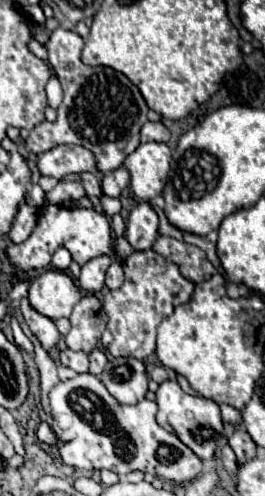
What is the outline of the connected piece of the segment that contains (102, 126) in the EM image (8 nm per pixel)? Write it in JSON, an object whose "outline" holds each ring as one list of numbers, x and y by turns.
{"outline":[[57,27,45,47,49,53,49,65,57,73,65,95,63,103,57,109,57,119,53,123,43,121,31,129,29,137,25,139,27,151,37,155,57,145,83,145,95,155,97,171,109,173,121,167,125,157,139,145,139,129,147,121,149,107,145,105,139,89,123,73,117,73,117,77,109,77,103,67,83,65,83,39,73,31]]}

